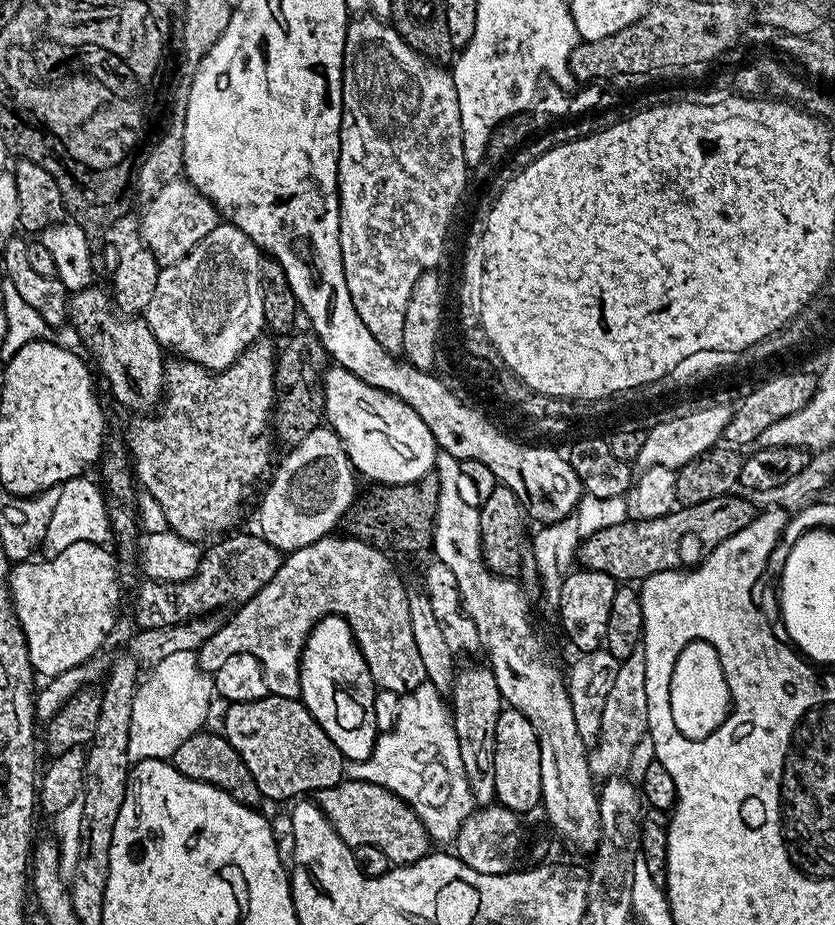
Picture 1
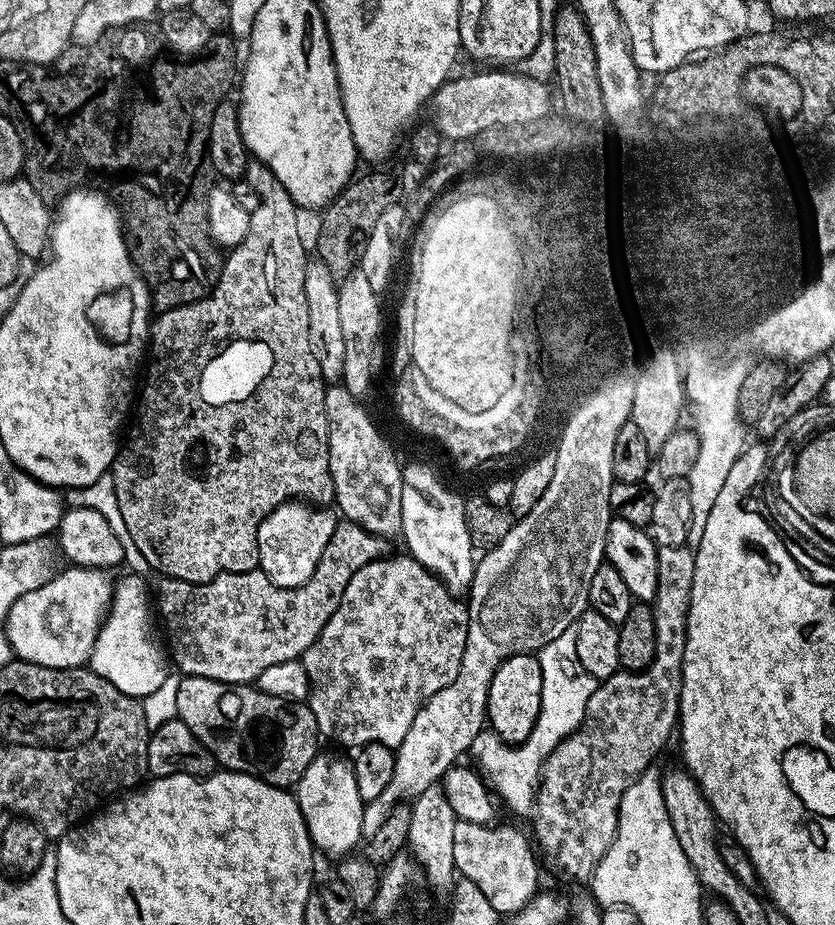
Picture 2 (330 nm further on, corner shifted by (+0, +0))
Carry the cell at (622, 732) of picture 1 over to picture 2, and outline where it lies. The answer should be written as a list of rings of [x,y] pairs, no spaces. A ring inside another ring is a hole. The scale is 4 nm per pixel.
[[[666,546],[660,548],[656,553],[658,558],[658,586],[656,587],[656,596],[650,601],[650,607],[654,614],[654,638],[656,639],[656,653],[654,654],[654,662],[650,662],[650,666],[646,666],[646,670],[641,672],[615,672],[610,678],[599,681],[597,683],[594,694],[590,694],[590,702],[586,702],[586,714],[584,720],[577,726],[572,733],[565,738],[557,748],[544,759],[540,765],[540,782],[536,785],[536,802],[534,805],[534,817],[536,816],[536,840],[540,843],[540,848],[544,851],[544,856],[561,872],[564,876],[569,876],[572,880],[591,881],[592,875],[596,873],[598,862],[602,862],[602,858],[612,848],[612,843],[616,837],[618,830],[618,822],[620,821],[620,803],[622,802],[622,794],[626,794],[628,787],[639,778],[640,775],[653,767],[656,755],[663,750],[668,744],[668,739],[673,739],[674,729],[678,724],[680,714],[680,665],[684,662],[684,639],[686,638],[686,626],[688,625],[688,615],[690,614],[690,594],[694,590],[694,562],[696,561],[696,553],[691,547],[683,546]]]

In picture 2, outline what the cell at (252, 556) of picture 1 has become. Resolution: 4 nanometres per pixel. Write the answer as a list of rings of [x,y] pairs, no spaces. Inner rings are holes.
[[[344,520],[337,523],[334,534],[330,534],[330,540],[327,542],[322,556],[318,559],[317,566],[314,567],[313,576],[302,585],[296,588],[279,588],[271,581],[270,577],[261,570],[253,570],[251,572],[219,572],[213,580],[208,580],[205,584],[191,584],[185,580],[174,580],[171,578],[161,579],[160,584],[160,608],[158,604],[158,616],[164,619],[164,628],[168,631],[168,644],[166,640],[166,648],[170,653],[170,660],[173,665],[176,664],[181,673],[186,676],[201,676],[202,678],[210,678],[211,680],[221,680],[224,684],[252,684],[262,674],[262,670],[266,670],[269,666],[274,666],[274,662],[290,662],[291,660],[300,660],[305,650],[320,637],[322,630],[326,626],[326,622],[330,622],[330,614],[334,614],[334,610],[338,610],[338,602],[342,602],[342,594],[346,590],[346,586],[350,586],[350,578],[354,578],[354,574],[358,574],[358,570],[362,570],[362,566],[366,566],[371,560],[379,560],[385,555],[385,541],[379,536],[375,536],[372,532],[367,532],[362,526],[358,526],[354,522]]]

